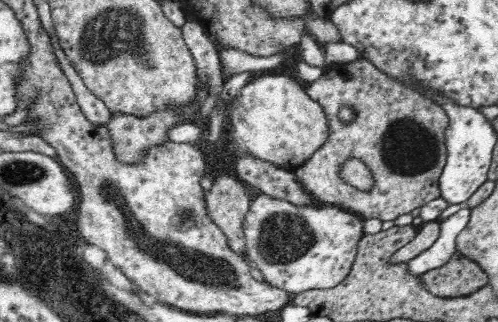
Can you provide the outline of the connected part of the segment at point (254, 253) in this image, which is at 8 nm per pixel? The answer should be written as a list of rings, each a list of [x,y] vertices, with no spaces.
[[[260,193],[250,201],[243,222],[245,247],[243,259],[262,272],[263,280],[272,288],[292,296],[311,293],[312,290],[334,290],[348,280],[356,267],[356,258],[364,238],[364,221],[350,210],[324,204],[296,205]]]

